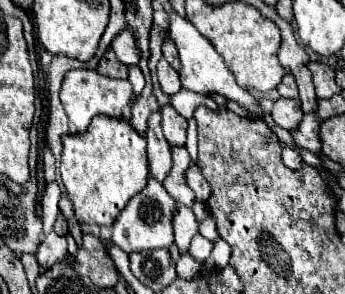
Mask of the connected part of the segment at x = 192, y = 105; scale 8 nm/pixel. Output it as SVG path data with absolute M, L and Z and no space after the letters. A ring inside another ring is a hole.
M181 88L177 94L169 96L169 100L171 100L169 104L171 104L175 110L179 110L179 114L185 116L187 120L193 116L195 108L201 106L201 104L217 110L217 104L215 104L211 98L205 98L203 94L197 94L197 92L191 92L191 90L183 90L183 88Z

